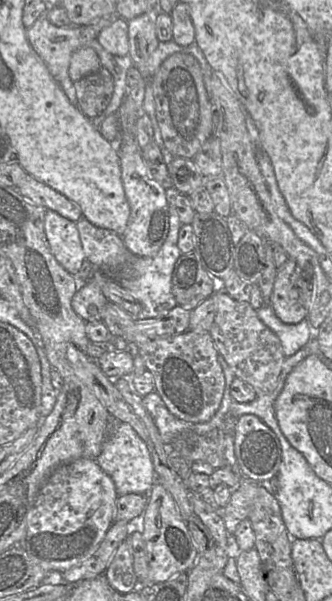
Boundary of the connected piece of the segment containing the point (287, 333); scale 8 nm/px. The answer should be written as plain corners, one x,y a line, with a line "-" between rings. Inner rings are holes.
270,305
258,309
257,315
277,335
286,358
295,354
314,338
315,329
307,320
297,324
285,324
275,315

